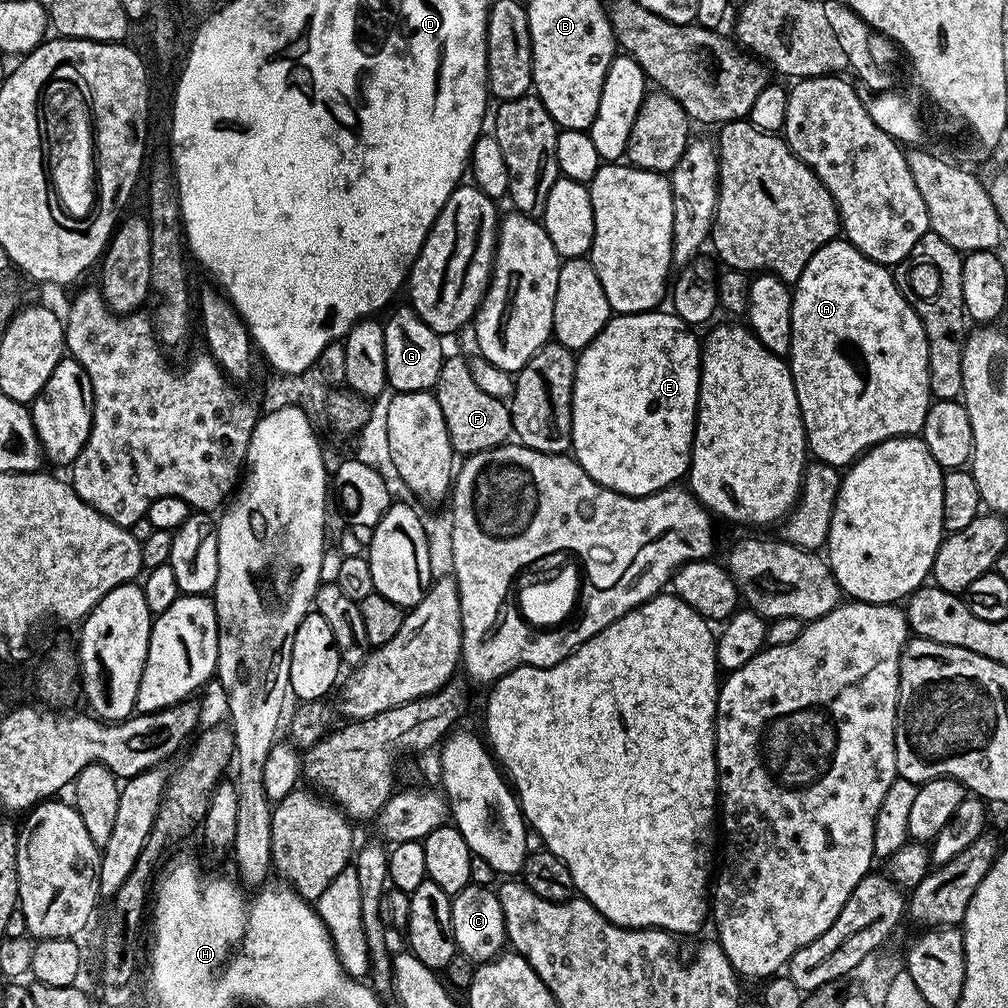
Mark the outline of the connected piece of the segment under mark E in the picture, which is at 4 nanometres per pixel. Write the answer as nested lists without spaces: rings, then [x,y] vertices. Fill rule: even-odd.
[[[653,310],[651,312],[633,312],[631,314],[616,314],[608,321],[604,329],[599,332],[595,338],[589,342],[584,348],[579,349],[576,356],[576,373],[574,374],[574,390],[572,391],[572,446],[570,449],[571,455],[580,463],[582,470],[586,470],[586,474],[590,474],[590,478],[594,478],[596,484],[601,484],[603,488],[609,488],[615,492],[621,492],[627,496],[649,496],[652,492],[657,492],[663,488],[675,485],[676,480],[685,475],[688,470],[688,463],[692,460],[692,439],[696,433],[696,403],[700,397],[700,350],[702,347],[701,341],[696,340],[693,329],[682,318],[678,318],[676,313],[671,310]]]

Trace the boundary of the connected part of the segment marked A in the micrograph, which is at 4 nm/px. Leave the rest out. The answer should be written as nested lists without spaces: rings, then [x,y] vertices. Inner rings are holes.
[[[843,238],[831,240],[822,246],[806,262],[802,274],[797,278],[792,293],[792,337],[790,350],[786,357],[788,369],[792,372],[794,390],[800,407],[800,417],[804,423],[806,448],[812,452],[821,464],[829,464],[841,470],[860,459],[869,448],[887,440],[895,440],[898,436],[911,436],[919,433],[924,427],[924,419],[928,413],[930,393],[928,391],[928,343],[922,322],[911,303],[898,290],[895,275],[885,265],[866,258],[866,254],[858,251],[854,245]]]

